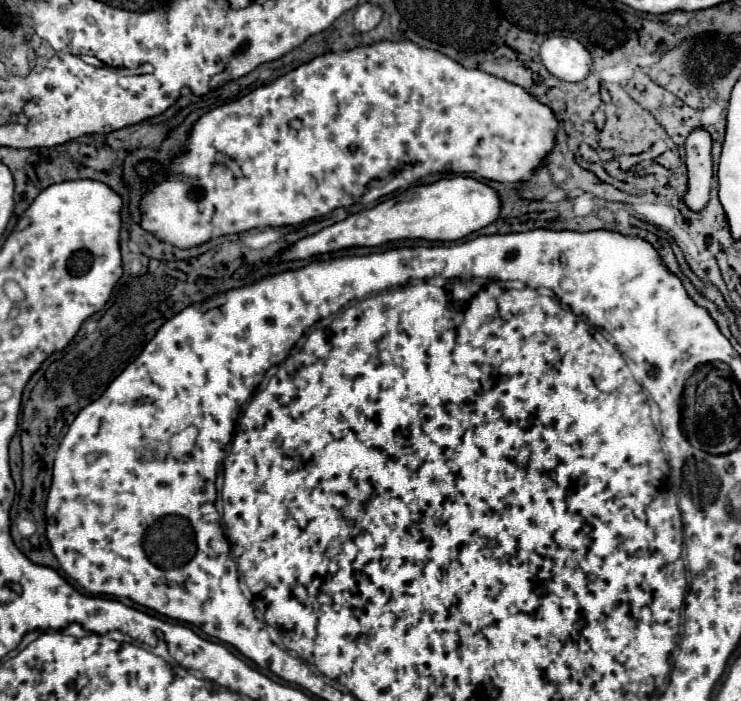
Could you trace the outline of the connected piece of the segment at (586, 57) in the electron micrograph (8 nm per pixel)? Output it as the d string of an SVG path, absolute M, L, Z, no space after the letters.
M548 38L540 46L540 58L550 74L566 82L580 82L590 72L590 52L574 38Z

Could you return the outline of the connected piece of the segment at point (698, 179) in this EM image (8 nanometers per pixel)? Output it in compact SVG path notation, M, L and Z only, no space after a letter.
M694 128L686 138L686 166L688 166L688 192L686 206L690 210L702 210L708 204L712 182L712 138L704 128Z

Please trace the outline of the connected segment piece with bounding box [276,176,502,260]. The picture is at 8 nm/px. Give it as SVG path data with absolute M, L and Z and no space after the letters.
M470 176L440 178L432 184L416 186L416 192L410 194L410 200L400 200L398 196L394 196L376 204L374 208L350 214L346 220L336 222L312 236L302 238L292 248L284 250L276 260L302 260L316 254L336 252L340 248L380 246L380 244L404 240L404 238L454 242L492 224L498 218L500 208L502 208L500 196L492 186L478 182Z

